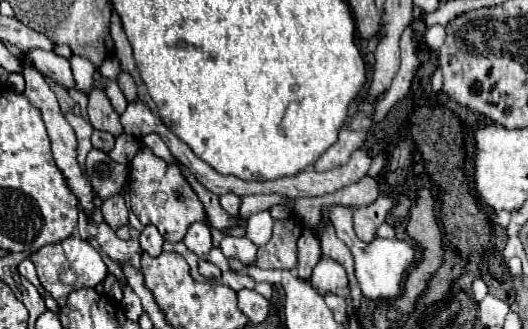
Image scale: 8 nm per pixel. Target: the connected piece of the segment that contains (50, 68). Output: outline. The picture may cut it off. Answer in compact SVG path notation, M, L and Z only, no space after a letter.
M27 50L25 56L31 60L31 64L43 74L49 76L51 80L55 80L57 84L65 86L65 88L73 88L73 76L71 76L71 68L69 68L69 60L57 56L55 52L47 52L47 50Z

